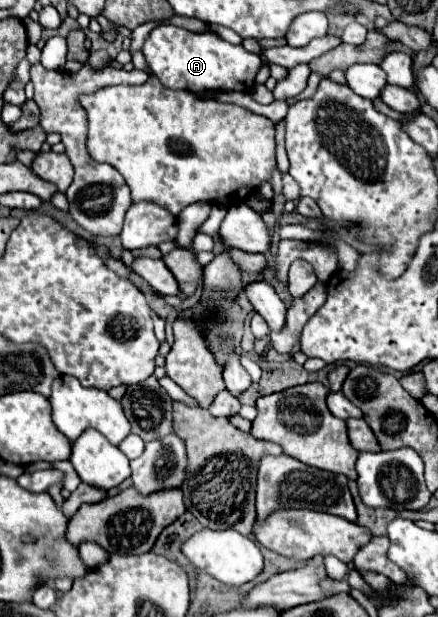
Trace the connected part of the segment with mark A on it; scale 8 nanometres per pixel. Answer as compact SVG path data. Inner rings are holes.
M164 23L158 25L146 39L142 53L146 57L152 73L170 89L186 91L242 91L250 93L254 89L254 77L262 65L260 55L248 53L242 45L230 45L212 31L192 33L182 27Z

